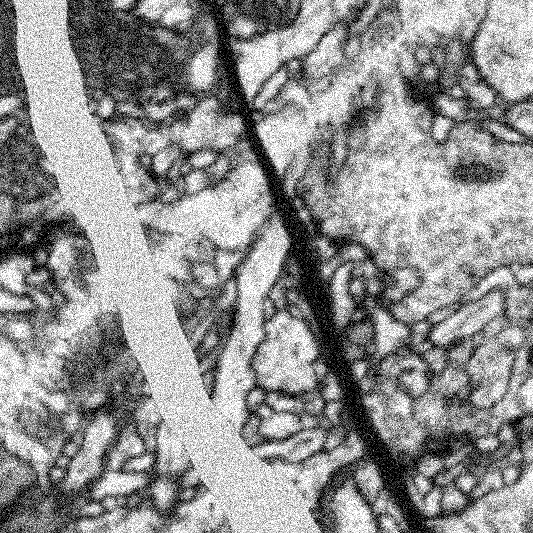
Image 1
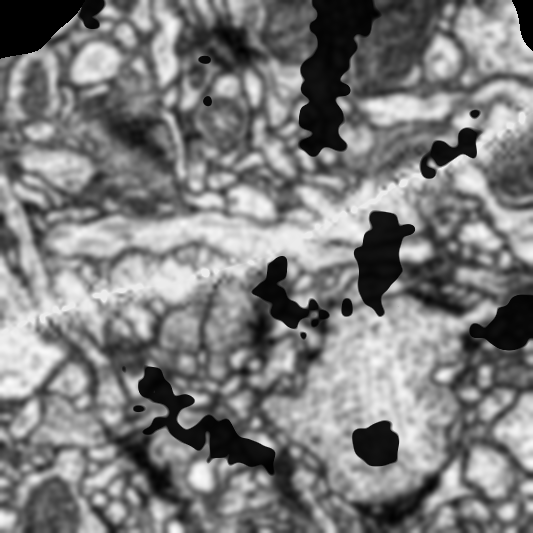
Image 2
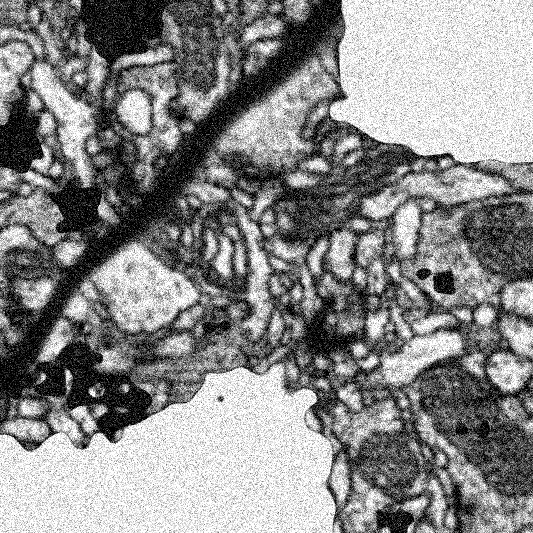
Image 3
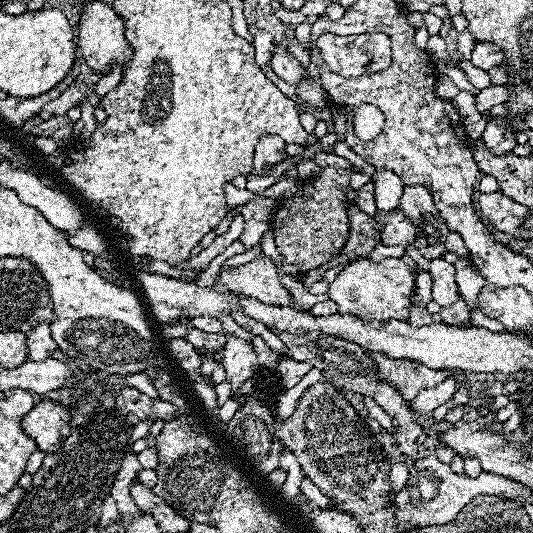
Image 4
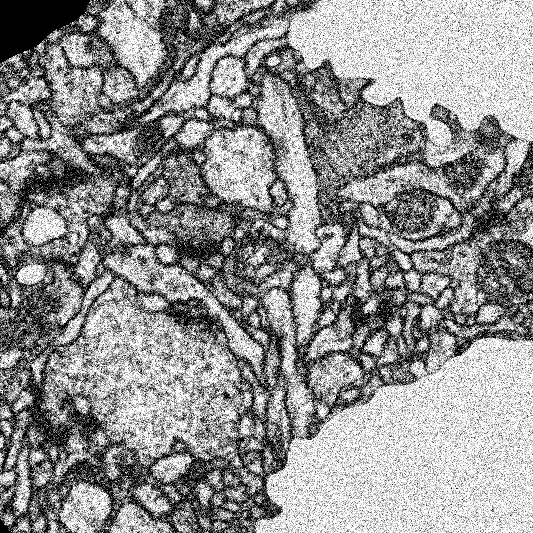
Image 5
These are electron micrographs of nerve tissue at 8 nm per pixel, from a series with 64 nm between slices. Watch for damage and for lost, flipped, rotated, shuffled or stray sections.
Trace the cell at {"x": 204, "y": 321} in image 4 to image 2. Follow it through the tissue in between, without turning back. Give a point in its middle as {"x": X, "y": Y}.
{"x": 243, "y": 197}

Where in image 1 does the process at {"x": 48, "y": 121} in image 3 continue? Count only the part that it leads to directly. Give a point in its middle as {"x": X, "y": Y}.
{"x": 453, "y": 501}

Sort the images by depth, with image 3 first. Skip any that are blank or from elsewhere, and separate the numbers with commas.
3, 5, 2, 1, 4

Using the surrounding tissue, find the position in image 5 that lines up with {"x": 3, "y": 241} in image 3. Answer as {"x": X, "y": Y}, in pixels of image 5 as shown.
{"x": 74, "y": 46}

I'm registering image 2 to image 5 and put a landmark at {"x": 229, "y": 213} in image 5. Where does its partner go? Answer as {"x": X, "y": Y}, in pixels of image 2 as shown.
{"x": 216, "y": 288}

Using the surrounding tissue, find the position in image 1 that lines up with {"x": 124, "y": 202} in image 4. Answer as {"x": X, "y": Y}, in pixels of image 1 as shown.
{"x": 368, "y": 136}

